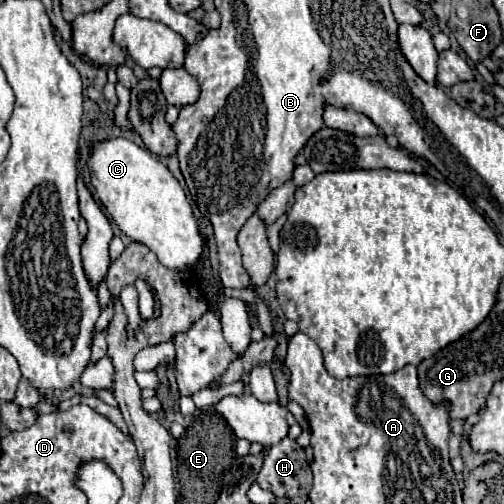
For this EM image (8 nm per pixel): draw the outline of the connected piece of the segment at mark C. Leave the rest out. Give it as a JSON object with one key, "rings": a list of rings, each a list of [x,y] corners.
{"rings":[[[114,138],[92,148],[88,166],[96,196],[126,236],[146,244],[170,270],[196,270],[204,254],[202,222],[192,214],[182,186],[156,154],[132,140]]]}

